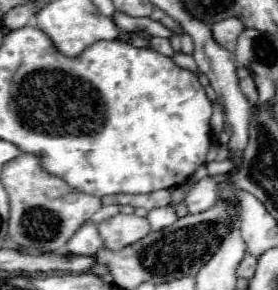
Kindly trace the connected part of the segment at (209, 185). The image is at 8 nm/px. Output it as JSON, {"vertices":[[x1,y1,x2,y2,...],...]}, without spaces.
{"vertices":[[203,177,189,189,185,201,187,201,189,213,201,213,201,211,213,207,217,203,217,199,219,199,217,183,213,181,213,177]]}

